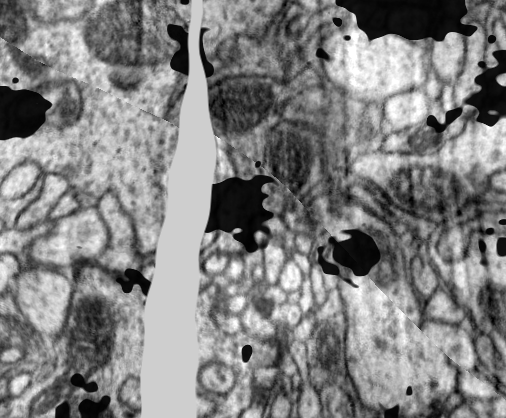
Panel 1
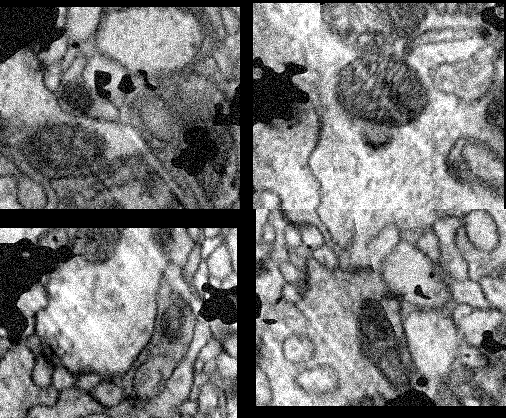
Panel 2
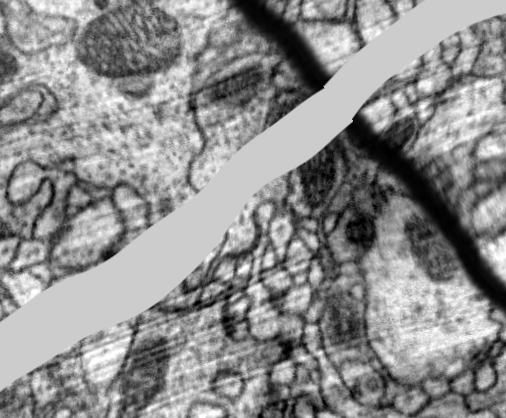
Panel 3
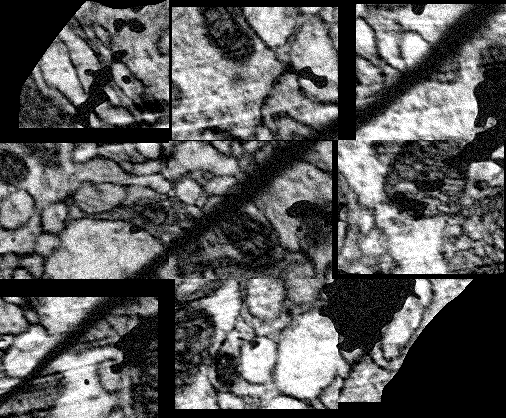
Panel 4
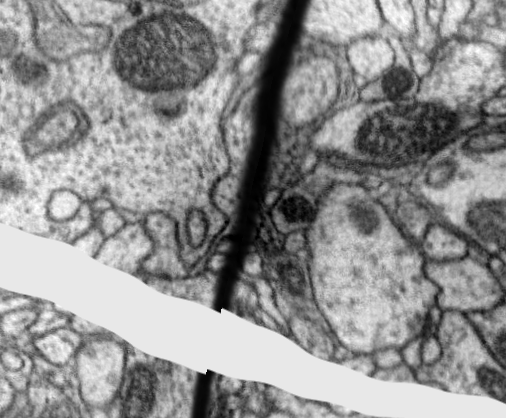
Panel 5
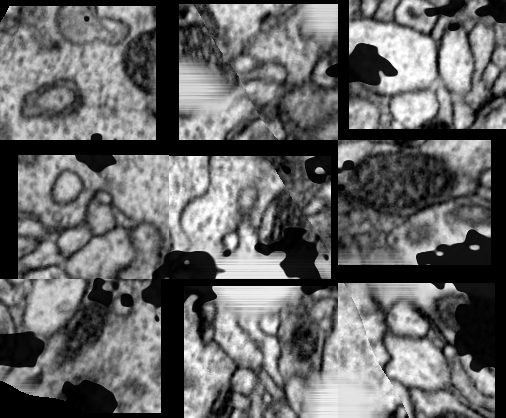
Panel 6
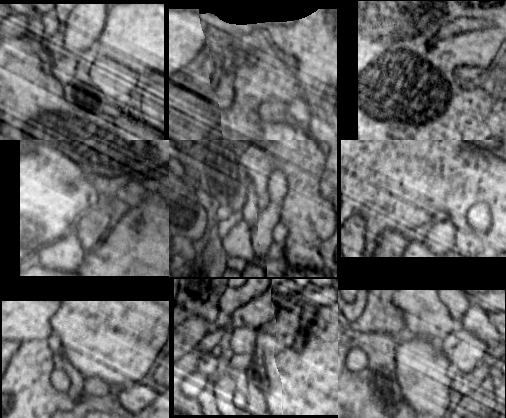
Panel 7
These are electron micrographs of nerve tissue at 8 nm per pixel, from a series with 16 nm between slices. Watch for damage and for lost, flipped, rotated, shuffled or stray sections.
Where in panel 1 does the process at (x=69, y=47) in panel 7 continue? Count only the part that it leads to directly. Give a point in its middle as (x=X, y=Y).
(x=448, y=58)

